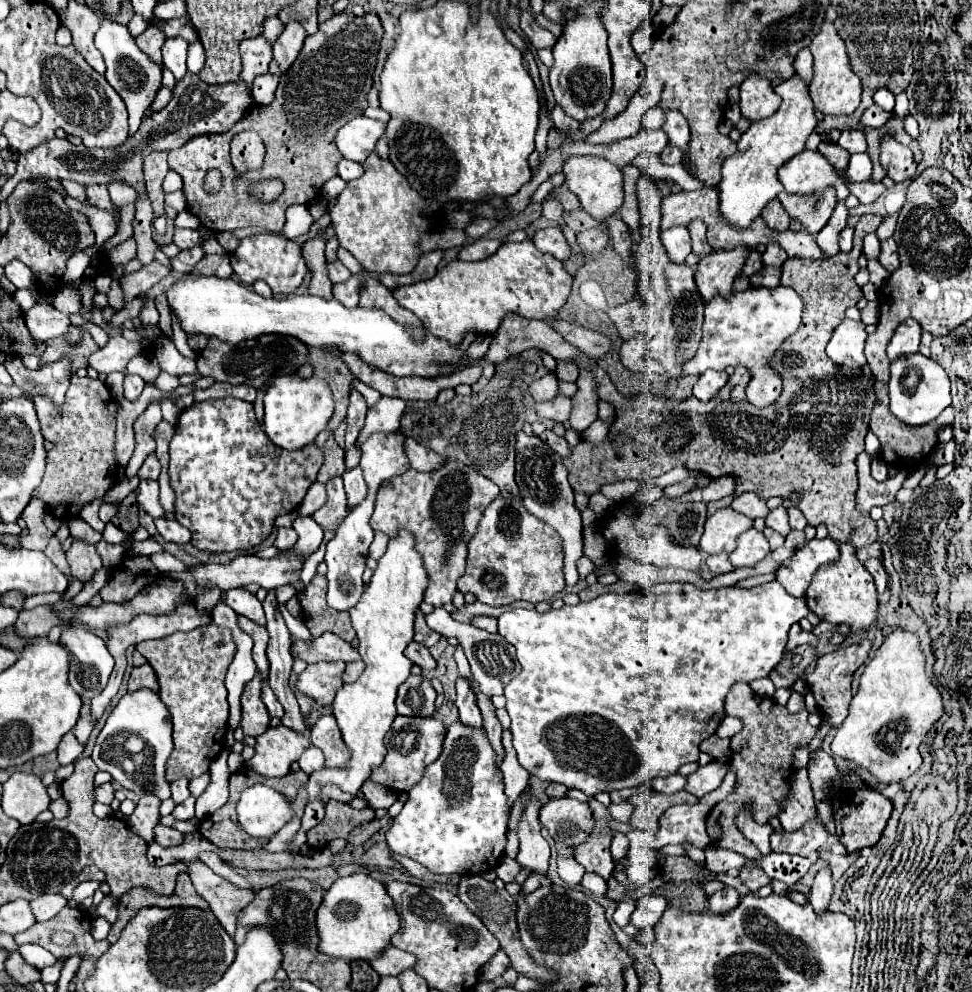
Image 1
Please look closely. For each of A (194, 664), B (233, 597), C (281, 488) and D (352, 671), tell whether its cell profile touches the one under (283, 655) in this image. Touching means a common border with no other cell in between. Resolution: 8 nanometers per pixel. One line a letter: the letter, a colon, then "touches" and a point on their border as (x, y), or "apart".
A: apart
B: touches (264, 614)
C: apart
D: apart

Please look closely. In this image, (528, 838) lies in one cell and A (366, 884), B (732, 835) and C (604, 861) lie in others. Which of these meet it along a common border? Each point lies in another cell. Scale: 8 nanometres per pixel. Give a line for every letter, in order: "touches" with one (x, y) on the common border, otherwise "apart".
A: apart
B: apart
C: apart

